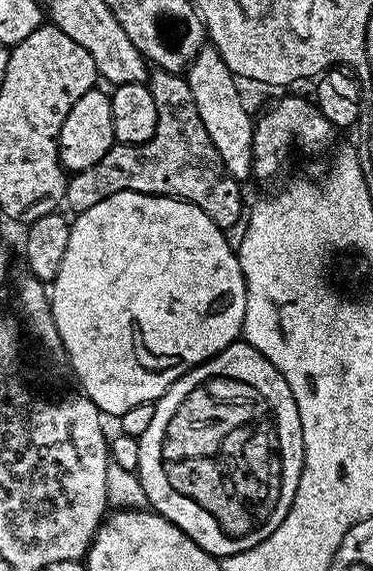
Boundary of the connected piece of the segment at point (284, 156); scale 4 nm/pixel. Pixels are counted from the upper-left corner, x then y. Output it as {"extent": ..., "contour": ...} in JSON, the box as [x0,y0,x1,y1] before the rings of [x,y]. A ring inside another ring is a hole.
{"extent":[253,96,336,180],"contour":[[[286,96],[278,100],[262,117],[254,120],[254,174],[253,179],[270,180],[290,160],[290,151],[298,147],[302,152],[322,152],[331,147],[330,139],[336,135],[334,125],[324,118],[313,99]]]}

